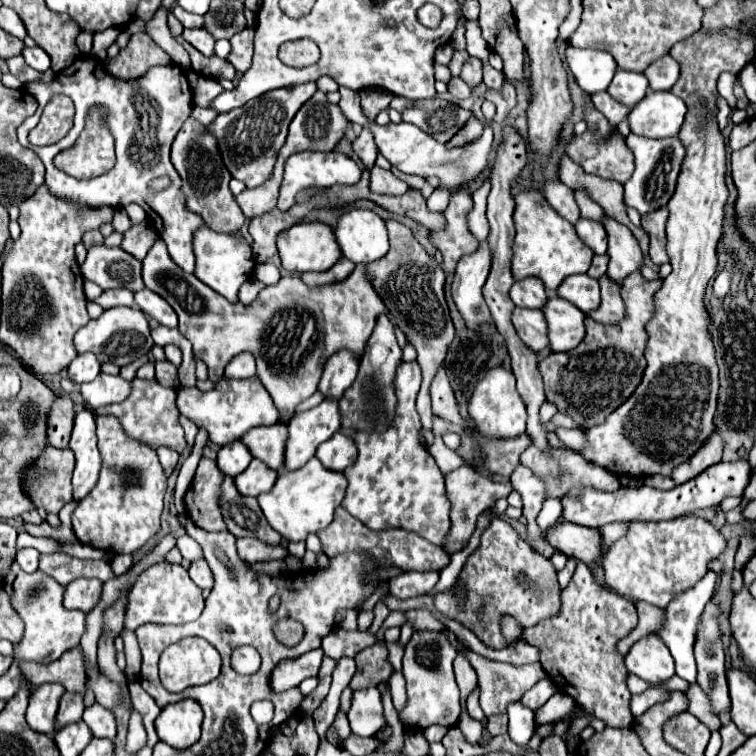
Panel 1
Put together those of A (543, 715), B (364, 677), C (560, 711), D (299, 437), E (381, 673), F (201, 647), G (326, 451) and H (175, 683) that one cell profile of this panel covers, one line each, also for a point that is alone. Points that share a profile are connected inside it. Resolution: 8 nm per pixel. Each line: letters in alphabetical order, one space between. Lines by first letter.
A C
B E
D
F H
G

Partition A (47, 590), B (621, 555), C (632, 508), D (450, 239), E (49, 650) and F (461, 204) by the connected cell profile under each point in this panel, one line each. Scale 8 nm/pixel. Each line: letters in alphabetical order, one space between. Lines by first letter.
A E
B
C
D F

